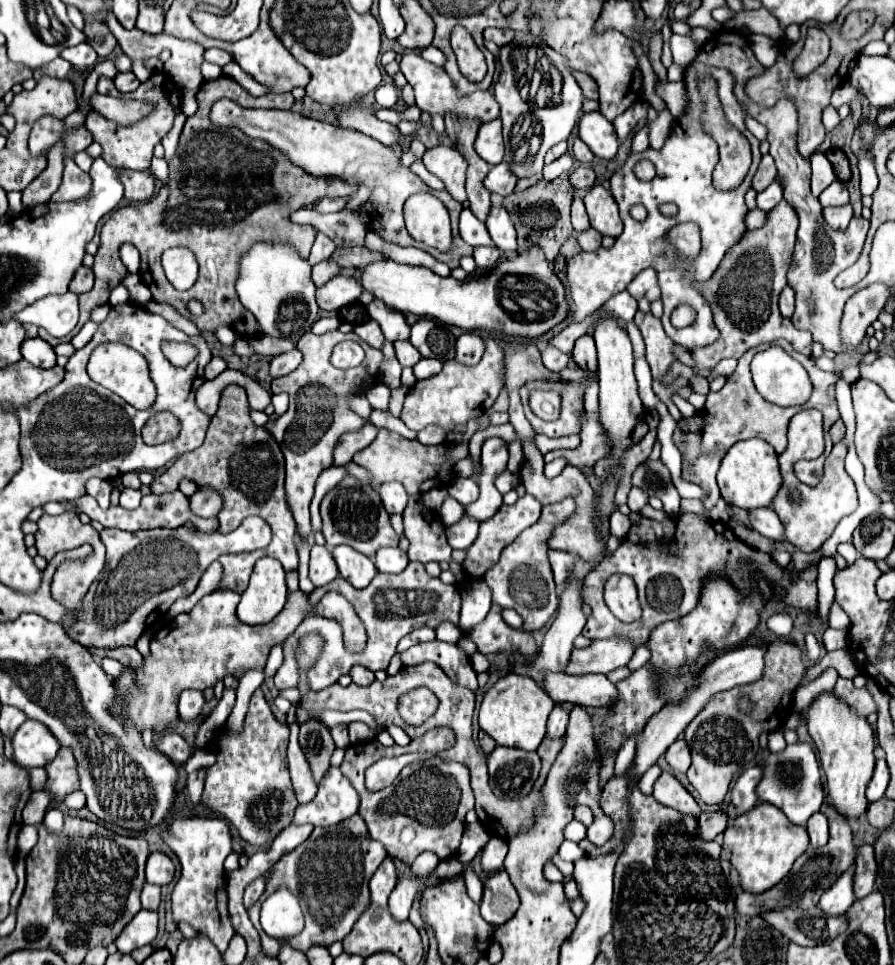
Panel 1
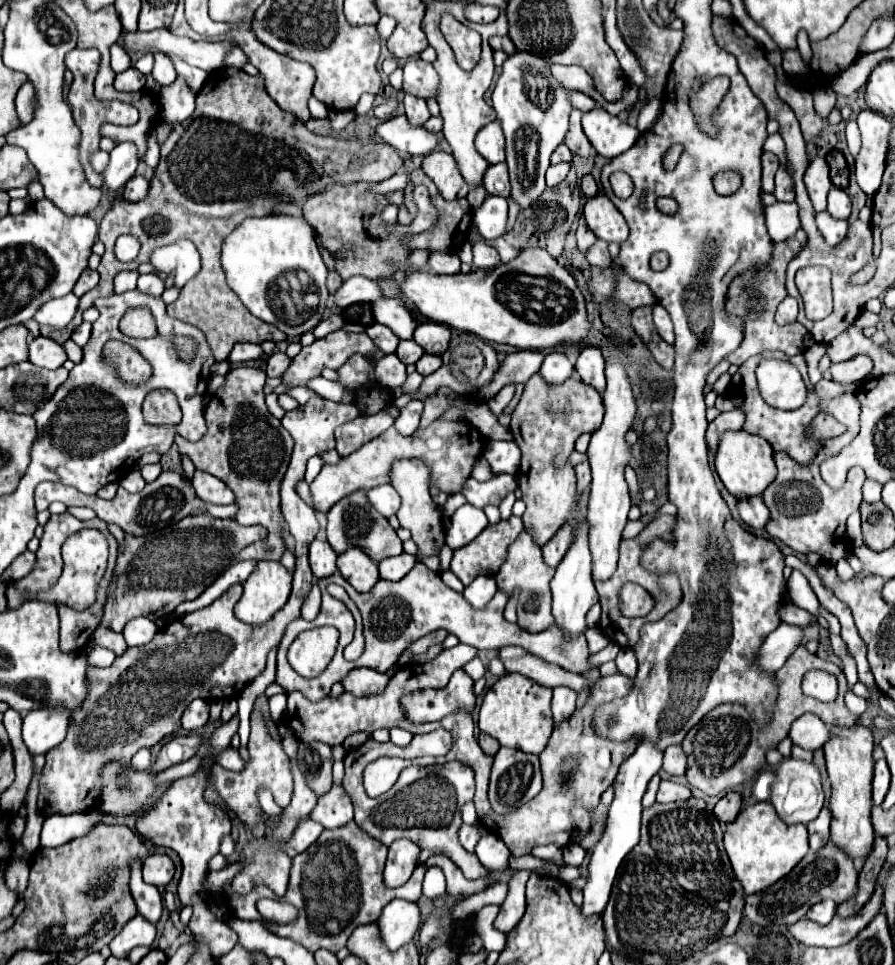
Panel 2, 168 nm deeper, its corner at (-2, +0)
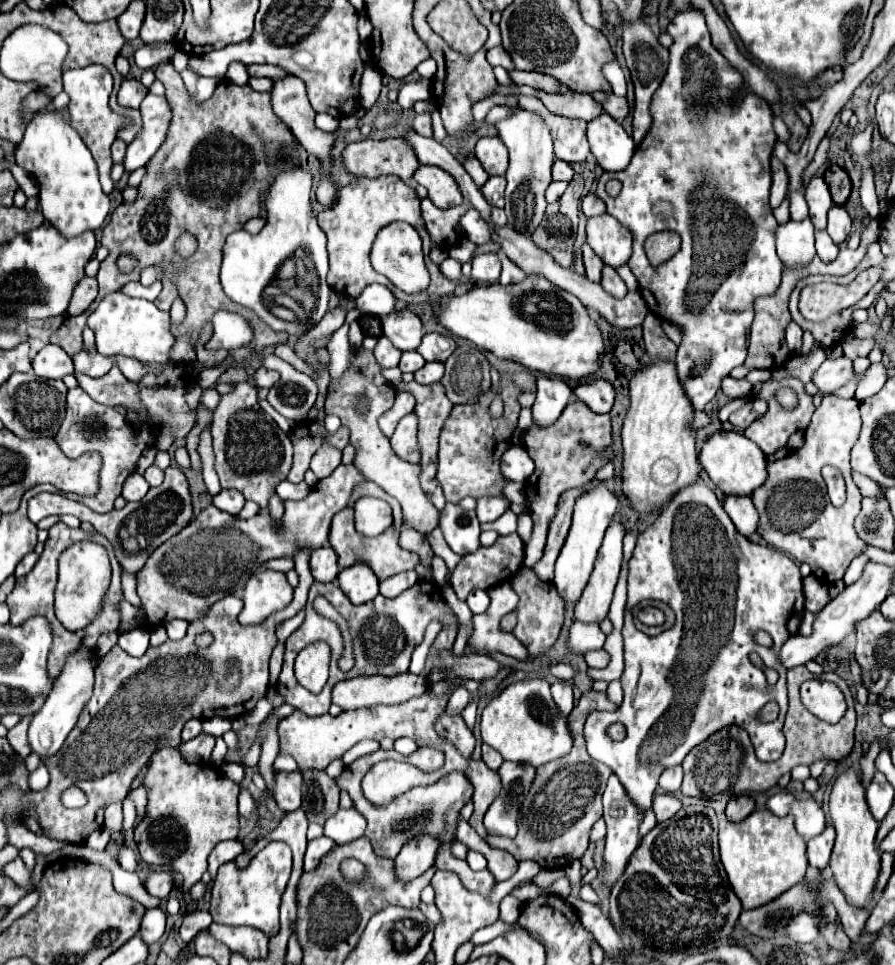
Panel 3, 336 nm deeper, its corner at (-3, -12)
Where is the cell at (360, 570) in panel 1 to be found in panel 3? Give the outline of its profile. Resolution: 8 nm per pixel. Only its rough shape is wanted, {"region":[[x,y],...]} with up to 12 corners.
{"region":[[365,564],[341,570],[337,582],[353,604],[379,594],[379,580]]}

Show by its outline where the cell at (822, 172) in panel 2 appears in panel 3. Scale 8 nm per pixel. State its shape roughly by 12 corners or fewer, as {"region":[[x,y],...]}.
{"region":[[813,176],[805,188],[809,216],[817,230],[827,226],[833,206],[827,182]]}

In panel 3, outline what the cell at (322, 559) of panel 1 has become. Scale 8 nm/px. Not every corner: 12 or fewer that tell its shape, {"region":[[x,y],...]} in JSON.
{"region":[[333,548],[311,552],[317,582],[335,582],[341,570]]}

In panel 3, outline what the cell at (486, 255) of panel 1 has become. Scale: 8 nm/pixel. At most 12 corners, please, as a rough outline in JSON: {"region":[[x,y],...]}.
{"region":[[481,254],[471,260],[471,280],[491,284],[499,280],[497,254]]}

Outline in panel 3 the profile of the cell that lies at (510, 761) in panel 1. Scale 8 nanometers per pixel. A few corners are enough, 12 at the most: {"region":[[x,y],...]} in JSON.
{"region":[[503,762],[501,792],[485,814],[489,834],[513,838],[535,768]]}

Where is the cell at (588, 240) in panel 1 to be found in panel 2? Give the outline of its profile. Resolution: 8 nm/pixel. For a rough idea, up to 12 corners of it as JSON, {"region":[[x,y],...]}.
{"region":[[598,240],[586,258],[592,266],[610,268],[608,244]]}

